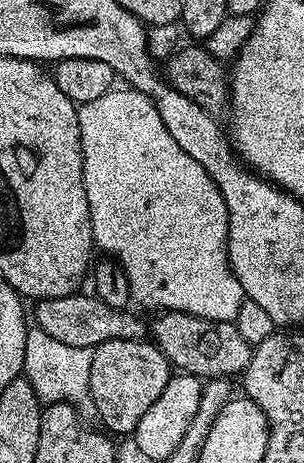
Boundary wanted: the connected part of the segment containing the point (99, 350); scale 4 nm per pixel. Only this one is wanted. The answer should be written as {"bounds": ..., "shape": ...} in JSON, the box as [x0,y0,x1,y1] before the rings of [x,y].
{"bounds":[89,339,173,434],"shape":[[[109,339],[96,345],[93,350],[93,367],[89,367],[89,401],[95,404],[99,417],[103,420],[102,428],[115,433],[134,434],[137,423],[141,423],[141,415],[153,407],[153,403],[161,395],[165,383],[169,383],[173,366],[155,343],[144,339],[130,341],[129,339]]]}

